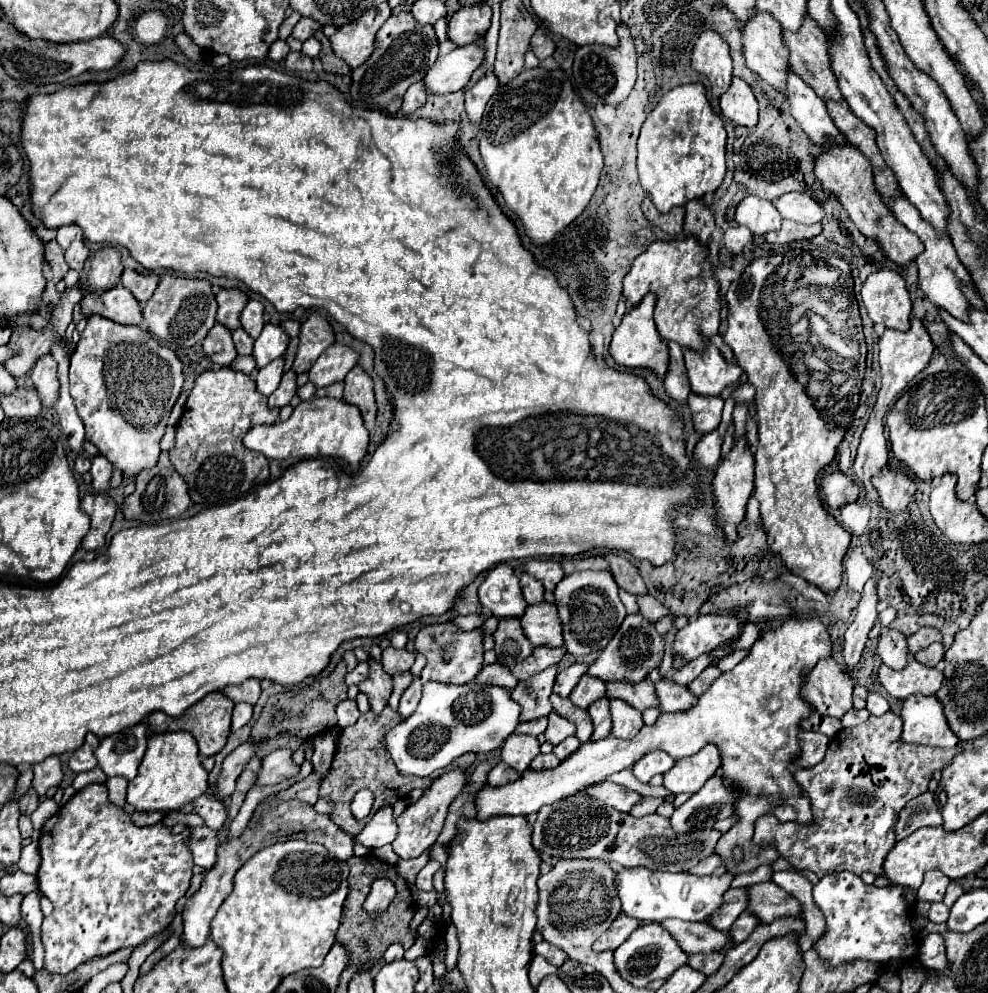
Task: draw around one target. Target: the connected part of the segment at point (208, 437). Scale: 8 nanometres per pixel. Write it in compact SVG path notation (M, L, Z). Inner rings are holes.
M230 367L210 369L196 377L184 415L176 427L176 445L170 461L188 481L196 505L218 505L242 499L252 487L268 479L268 459L243 445L244 435L254 426L278 421L278 409L266 405L250 375Z

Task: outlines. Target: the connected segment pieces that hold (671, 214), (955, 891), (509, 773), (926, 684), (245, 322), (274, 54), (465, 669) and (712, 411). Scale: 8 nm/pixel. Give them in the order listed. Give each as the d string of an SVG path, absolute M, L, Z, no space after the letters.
M646 197L646 199L642 201L642 211L644 211L646 219L648 219L652 225L660 227L662 231L666 231L666 233L670 233L670 235L678 235L678 233L682 231L684 207L674 207L674 209L668 211L668 213L660 213L660 211L654 207L652 199Z
M952 881L952 883L948 885L948 891L946 891L946 897L944 897L944 903L946 903L948 907L952 907L952 905L956 903L956 899L958 899L962 893L964 893L964 891L962 891L960 883L958 883L958 881Z
M500 761L500 763L490 771L490 775L488 775L488 783L490 783L492 787L500 787L500 785L506 785L506 783L516 781L518 777L520 777L518 771L514 771L514 769L508 767L504 761Z
M910 659L902 671L894 671L882 665L878 671L878 679L882 687L888 691L888 695L896 699L906 699L914 693L924 693L924 695L936 693L942 687L944 675L938 669L926 667L916 659Z
M248 301L248 305L244 307L242 311L242 329L252 337L252 339L258 339L262 327L264 327L264 305L260 301Z
M278 39L278 41L274 41L272 43L272 47L270 47L270 59L272 61L276 61L276 63L280 63L280 61L284 61L286 59L286 55L290 53L290 47L288 47L288 43L286 41L282 41L282 39Z
M440 623L440 625L426 625L418 631L414 647L418 653L422 653L428 663L422 669L422 673L418 677L412 679L410 687L402 693L400 697L400 715L402 719L410 717L420 701L420 691L422 685L426 681L440 681L440 683L470 683L478 671L482 669L482 657L484 657L484 647L482 647L482 639L484 633L482 629L474 629L474 631L462 631L460 627L456 627L454 623Z
M692 393L688 397L688 407L696 431L710 433L720 425L720 413L724 407L724 401L720 397L700 397Z

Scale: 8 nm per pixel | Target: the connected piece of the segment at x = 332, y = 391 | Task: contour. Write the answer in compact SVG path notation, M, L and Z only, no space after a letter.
M334 383L330 387L322 387L316 391L318 397L332 397L332 399L342 399L342 383Z

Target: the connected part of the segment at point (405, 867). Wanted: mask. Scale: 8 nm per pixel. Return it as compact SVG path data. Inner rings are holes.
M428 851L426 853L422 853L420 857L416 857L416 859L400 859L398 863L396 863L396 871L398 871L398 875L402 877L402 879L406 879L410 885L414 885L414 879L416 879L416 875L420 873L420 869L426 865L430 861L430 857L428 857Z

